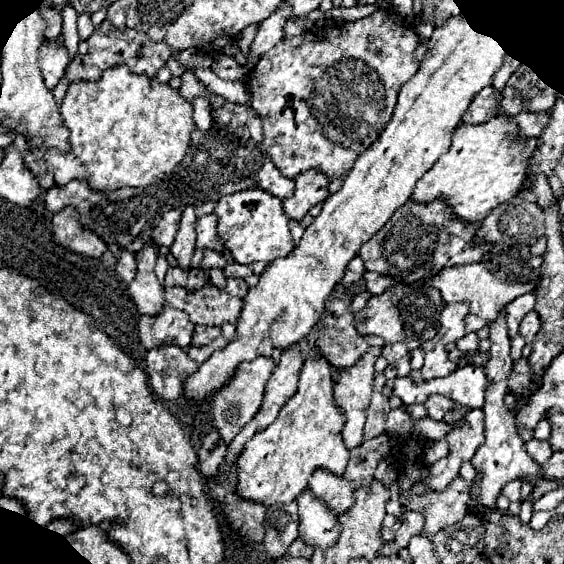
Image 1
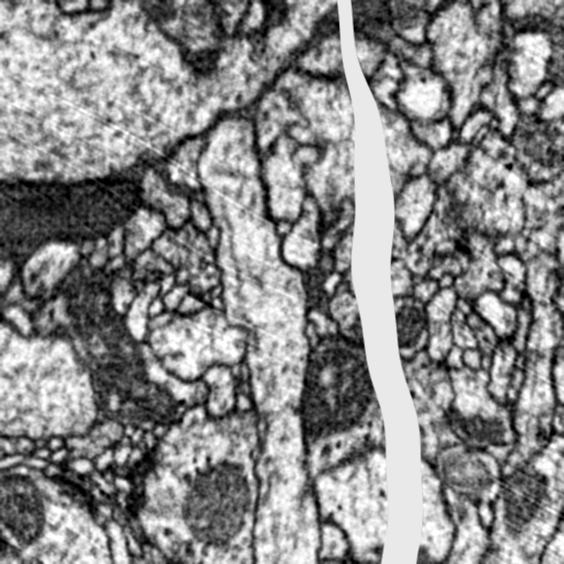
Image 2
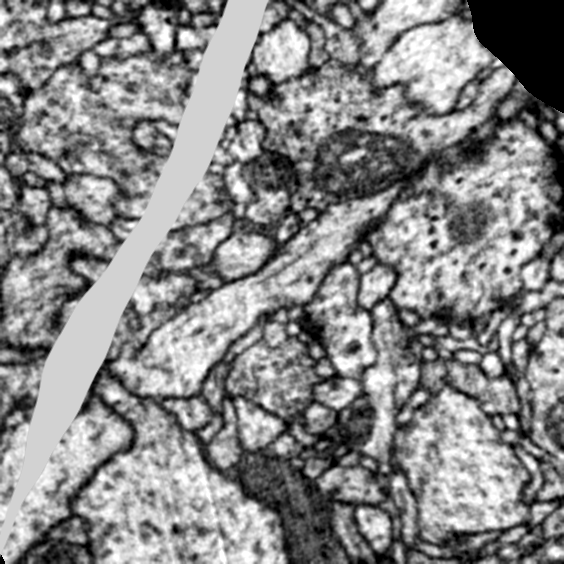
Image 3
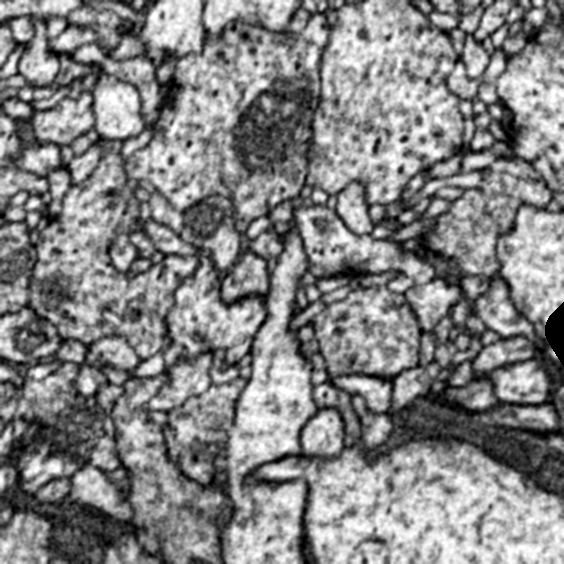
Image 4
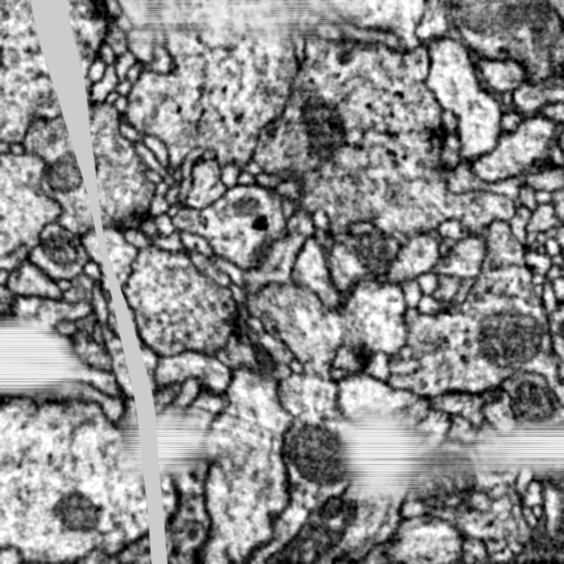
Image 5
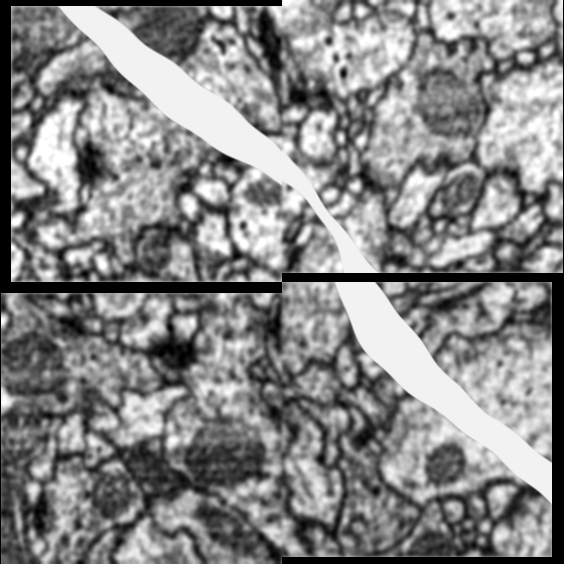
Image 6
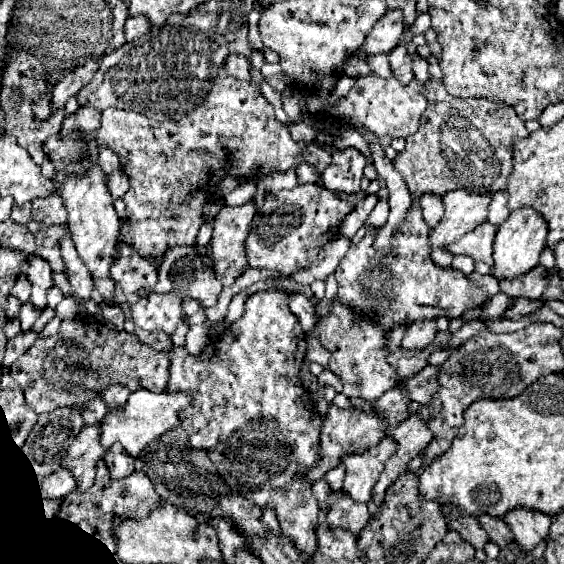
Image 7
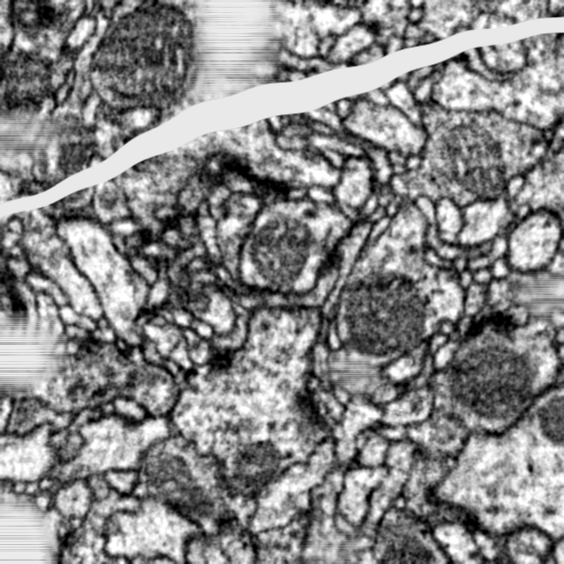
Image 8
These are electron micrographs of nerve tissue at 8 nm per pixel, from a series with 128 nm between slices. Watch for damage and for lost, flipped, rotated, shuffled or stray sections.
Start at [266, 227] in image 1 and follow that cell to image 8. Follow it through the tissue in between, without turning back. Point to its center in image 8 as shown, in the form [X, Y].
[294, 238]

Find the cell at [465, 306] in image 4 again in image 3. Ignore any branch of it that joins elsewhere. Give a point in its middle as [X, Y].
[366, 426]

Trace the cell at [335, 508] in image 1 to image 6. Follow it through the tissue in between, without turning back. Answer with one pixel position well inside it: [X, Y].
[98, 445]

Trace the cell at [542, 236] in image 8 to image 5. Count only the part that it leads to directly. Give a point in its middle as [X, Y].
[28, 280]

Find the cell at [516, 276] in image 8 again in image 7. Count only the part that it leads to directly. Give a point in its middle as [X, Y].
[532, 286]

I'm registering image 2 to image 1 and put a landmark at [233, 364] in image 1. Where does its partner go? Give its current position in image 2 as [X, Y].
[243, 210]

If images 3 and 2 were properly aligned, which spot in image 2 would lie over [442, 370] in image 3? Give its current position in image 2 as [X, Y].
[113, 426]

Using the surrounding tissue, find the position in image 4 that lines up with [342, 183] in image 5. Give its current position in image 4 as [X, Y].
[240, 173]

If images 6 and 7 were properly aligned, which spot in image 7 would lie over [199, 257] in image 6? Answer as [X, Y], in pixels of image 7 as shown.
[224, 275]

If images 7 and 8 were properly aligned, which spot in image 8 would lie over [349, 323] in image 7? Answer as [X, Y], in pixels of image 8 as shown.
[355, 345]

